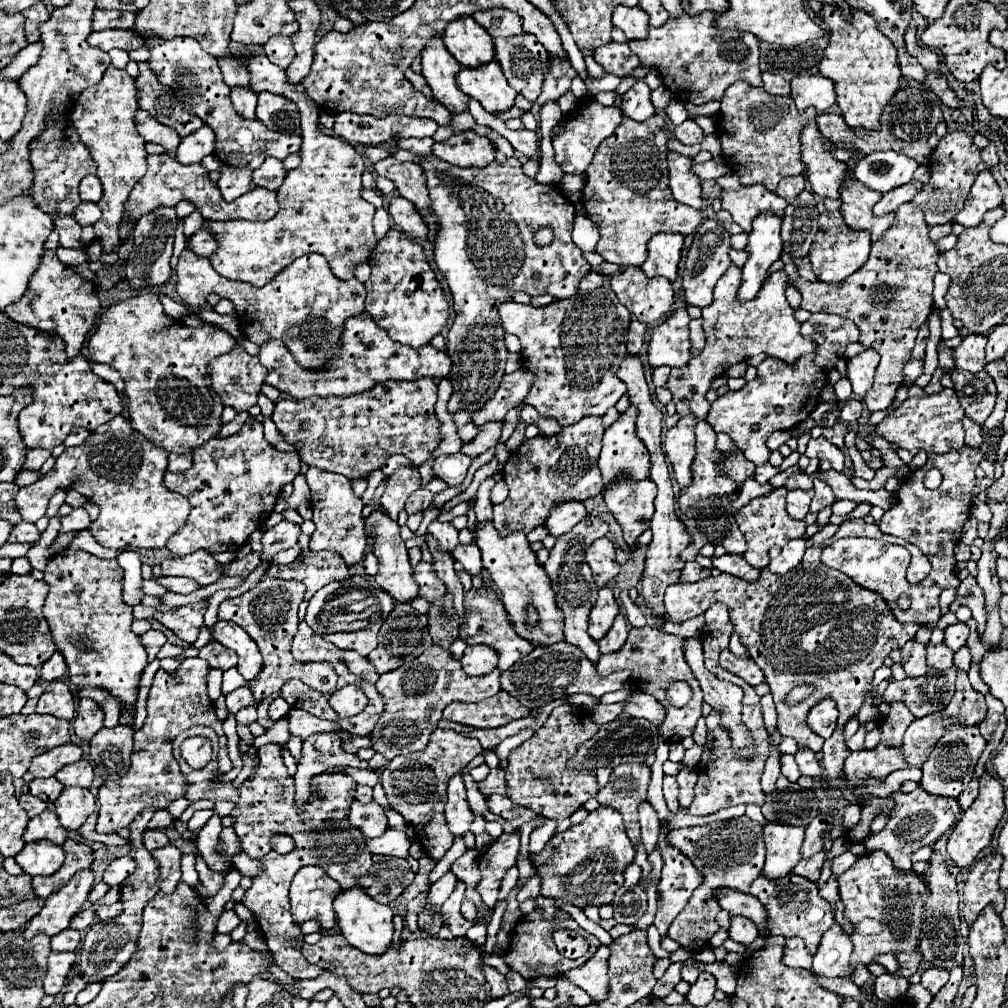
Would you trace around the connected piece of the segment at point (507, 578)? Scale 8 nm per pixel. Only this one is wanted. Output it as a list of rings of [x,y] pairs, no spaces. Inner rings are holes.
[[[478,522],[474,536],[476,536],[474,542],[482,552],[484,570],[502,594],[502,602],[504,602],[504,608],[508,610],[508,616],[510,616],[510,622],[514,624],[514,630],[522,638],[526,638],[534,644],[542,644],[542,646],[564,640],[564,634],[562,634],[562,626],[564,626],[562,620],[564,618],[560,614],[560,608],[554,606],[556,602],[554,602],[554,594],[550,588],[550,578],[546,576],[544,568],[538,564],[536,554],[530,548],[530,542],[526,540],[526,534],[524,532],[510,532],[508,536],[502,536],[494,528],[492,522]],[[528,602],[532,602],[536,606],[538,618],[540,618],[538,626],[534,626],[532,630],[528,630],[524,626],[524,610],[526,610]]]

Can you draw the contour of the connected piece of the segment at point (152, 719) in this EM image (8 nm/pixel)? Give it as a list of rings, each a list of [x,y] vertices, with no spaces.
[[[186,658],[178,666],[174,674],[166,670],[158,670],[154,676],[154,684],[148,694],[148,716],[140,730],[134,732],[134,752],[132,752],[132,764],[130,770],[118,778],[118,780],[106,780],[98,790],[98,824],[96,830],[104,834],[116,834],[116,830],[126,828],[132,824],[132,820],[148,806],[154,806],[156,810],[166,808],[172,800],[184,798],[188,790],[188,782],[184,774],[178,768],[176,758],[172,756],[172,742],[174,738],[188,730],[194,724],[206,724],[214,732],[218,732],[220,738],[220,760],[216,774],[226,774],[232,770],[232,762],[228,758],[226,748],[226,736],[222,730],[222,720],[216,716],[214,704],[208,698],[208,686],[206,676],[210,668],[202,658]]]

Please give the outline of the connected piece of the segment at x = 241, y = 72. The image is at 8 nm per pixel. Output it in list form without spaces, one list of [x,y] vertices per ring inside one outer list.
[[[228,56],[218,58],[220,62],[220,70],[224,76],[224,82],[234,88],[234,86],[242,86],[242,88],[250,88],[250,74],[244,66],[232,66],[232,62],[228,62]]]

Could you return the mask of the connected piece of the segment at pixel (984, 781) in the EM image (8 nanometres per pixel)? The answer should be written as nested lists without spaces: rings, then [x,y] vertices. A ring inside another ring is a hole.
[[[984,772],[982,778],[980,778],[978,798],[974,800],[974,804],[966,812],[962,812],[962,818],[958,820],[958,824],[954,826],[954,830],[948,838],[948,858],[950,858],[950,862],[958,868],[970,866],[976,860],[976,856],[980,854],[980,850],[990,844],[992,834],[994,834],[998,822],[1002,820],[1002,814],[1004,814],[1004,788],[994,776]]]

